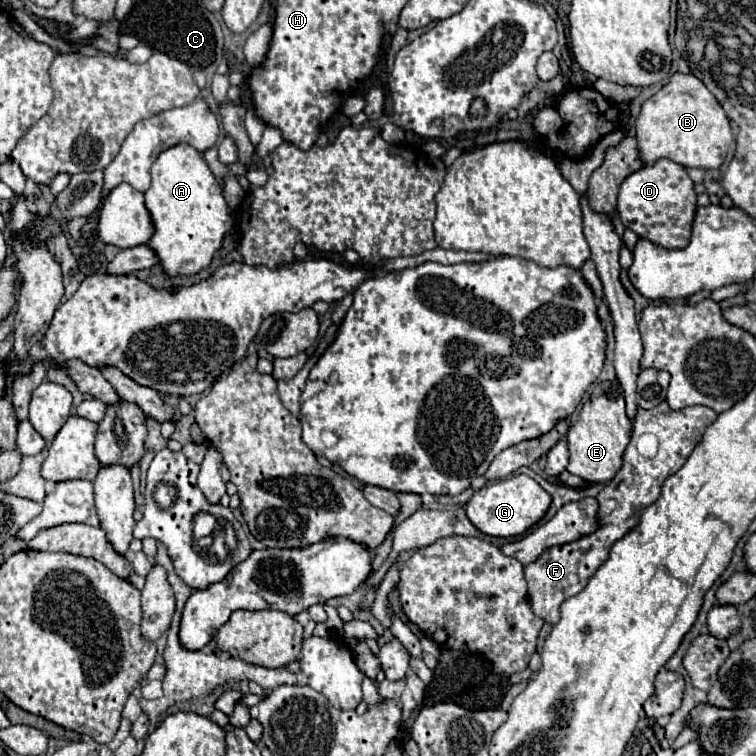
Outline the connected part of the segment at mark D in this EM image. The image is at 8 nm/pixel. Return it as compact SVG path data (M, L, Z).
M660 158L650 166L642 166L620 184L616 208L624 226L634 230L640 238L648 238L664 248L684 248L690 240L696 212L696 192L692 186L684 166Z

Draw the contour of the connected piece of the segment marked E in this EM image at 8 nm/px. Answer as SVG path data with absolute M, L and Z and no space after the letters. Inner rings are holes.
M616 380L598 384L590 396L588 402L584 402L578 420L568 430L568 448L570 448L570 464L568 472L580 476L586 482L608 482L614 478L614 474L622 466L624 450L630 442L630 430L632 422L626 416L624 406L624 394Z

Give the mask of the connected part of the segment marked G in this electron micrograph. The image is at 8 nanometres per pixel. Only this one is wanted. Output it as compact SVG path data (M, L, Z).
M512 474L506 480L488 484L474 492L474 496L466 504L466 514L470 522L488 536L520 536L528 528L532 528L538 520L544 518L548 512L548 506L552 502L552 496L530 476L526 474Z

